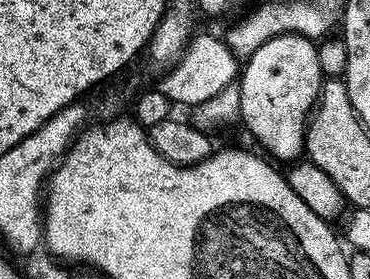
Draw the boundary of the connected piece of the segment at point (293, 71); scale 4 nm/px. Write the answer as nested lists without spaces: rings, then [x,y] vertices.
[[[297,33],[274,36],[262,44],[239,71],[239,121],[244,122],[253,136],[273,154],[273,159],[299,159],[305,153],[304,135],[308,120],[320,101],[320,87],[325,81],[315,41]]]

